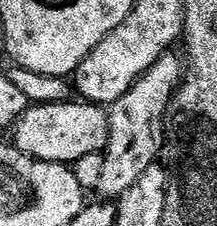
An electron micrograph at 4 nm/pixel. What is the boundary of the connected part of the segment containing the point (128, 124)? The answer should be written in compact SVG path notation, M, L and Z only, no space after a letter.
M170 52L164 54L155 65L142 76L131 89L127 92L127 96L123 96L119 101L113 103L108 111L109 116L109 145L103 154L103 176L99 187L99 194L102 199L116 200L121 197L123 192L127 192L127 188L131 188L131 184L135 184L135 180L139 180L139 176L143 176L143 172L147 172L147 168L154 165L159 158L159 142L157 146L157 130L159 134L159 126L153 123L153 118L157 120L164 119L165 111L169 109L169 101L173 99L173 94L177 91L177 87L181 85L183 77L183 62L180 57L175 56L176 53Z

